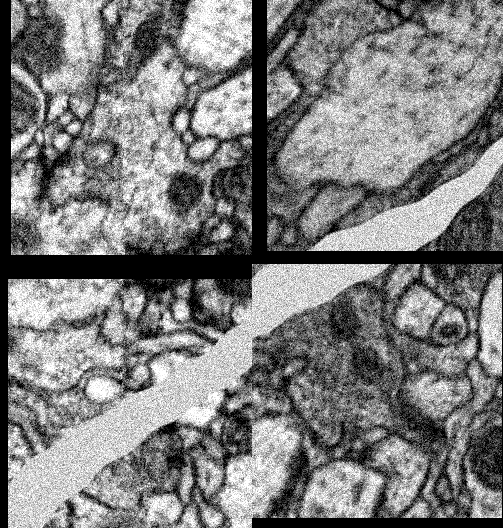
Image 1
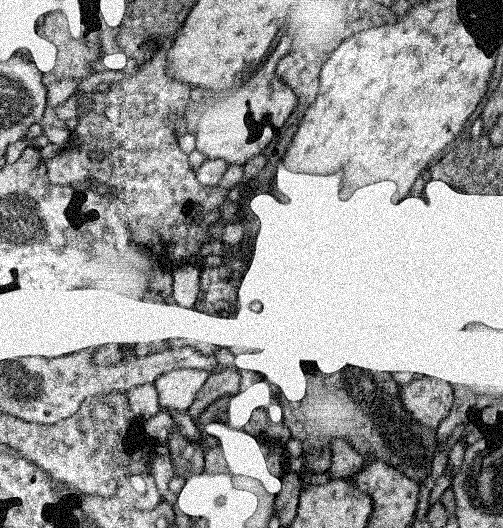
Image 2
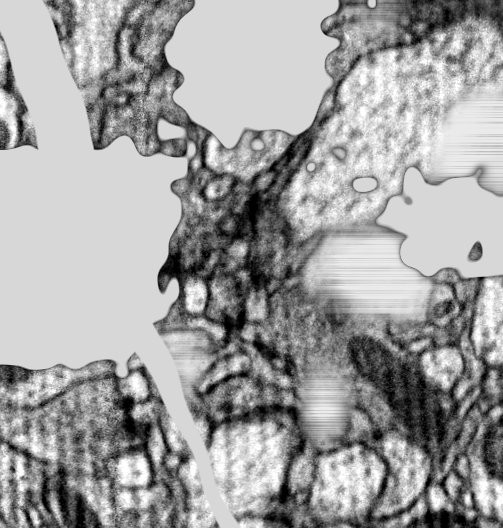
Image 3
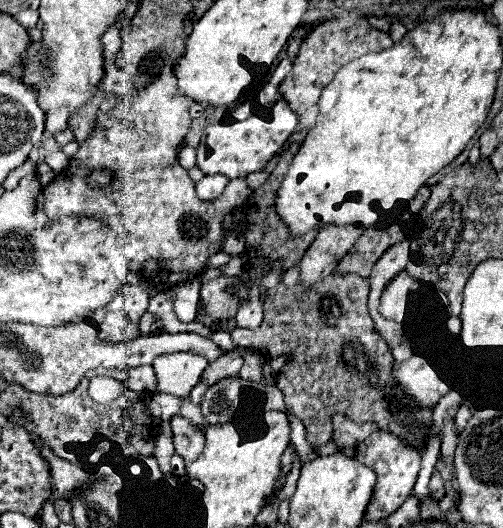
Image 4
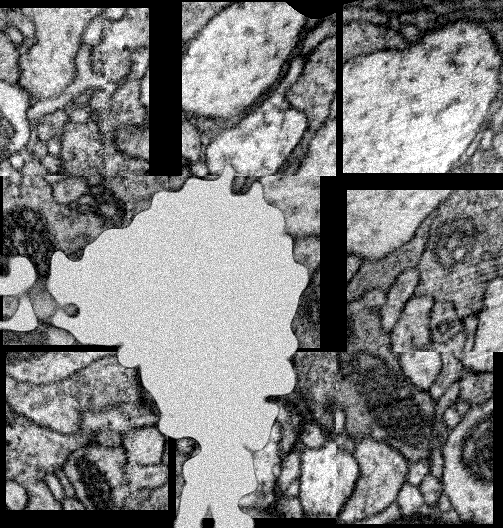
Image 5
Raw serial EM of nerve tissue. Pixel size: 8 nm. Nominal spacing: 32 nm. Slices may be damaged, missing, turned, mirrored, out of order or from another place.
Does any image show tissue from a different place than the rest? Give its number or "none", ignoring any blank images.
none

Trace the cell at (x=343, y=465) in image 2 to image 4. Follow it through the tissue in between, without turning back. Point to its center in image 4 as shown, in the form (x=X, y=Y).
(x=348, y=435)

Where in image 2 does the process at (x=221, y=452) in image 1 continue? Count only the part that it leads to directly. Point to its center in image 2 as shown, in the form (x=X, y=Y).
(x=186, y=426)

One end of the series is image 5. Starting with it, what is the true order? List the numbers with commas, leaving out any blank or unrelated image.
5, 3, 2, 4, 1

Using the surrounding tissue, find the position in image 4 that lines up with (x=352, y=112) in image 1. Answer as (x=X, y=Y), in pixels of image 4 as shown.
(x=347, y=140)

